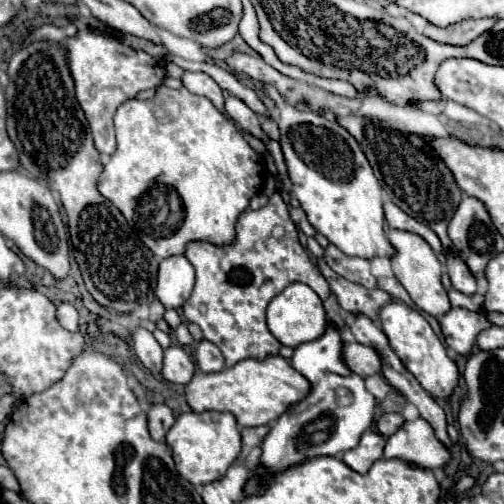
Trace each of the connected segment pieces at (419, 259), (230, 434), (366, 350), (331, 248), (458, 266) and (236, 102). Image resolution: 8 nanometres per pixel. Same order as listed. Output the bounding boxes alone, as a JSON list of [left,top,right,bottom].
[[387,229,451,319],[167,411,241,485],[342,330,381,377],[325,245,375,287],[447,255,477,295],[225,97,269,143]]

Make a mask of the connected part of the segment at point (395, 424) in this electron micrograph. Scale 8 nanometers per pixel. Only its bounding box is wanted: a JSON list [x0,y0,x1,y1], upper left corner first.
[375,413,403,437]

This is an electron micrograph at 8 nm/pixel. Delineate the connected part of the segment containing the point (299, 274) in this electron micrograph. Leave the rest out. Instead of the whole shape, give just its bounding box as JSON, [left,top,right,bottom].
[183,193,329,367]

